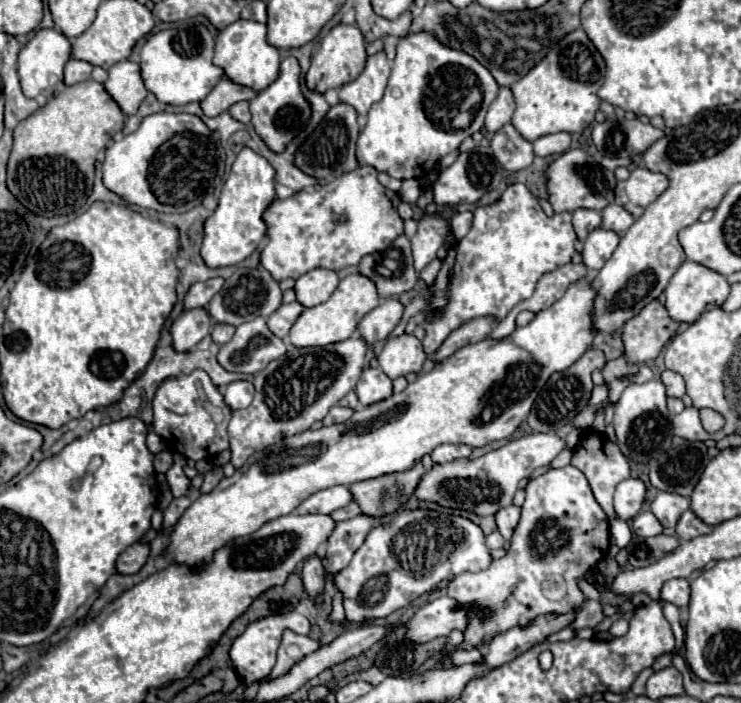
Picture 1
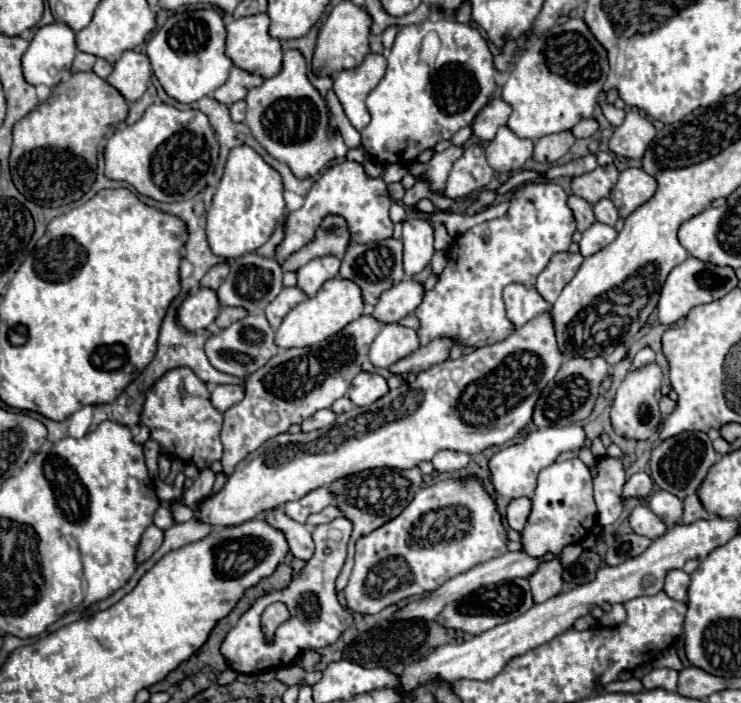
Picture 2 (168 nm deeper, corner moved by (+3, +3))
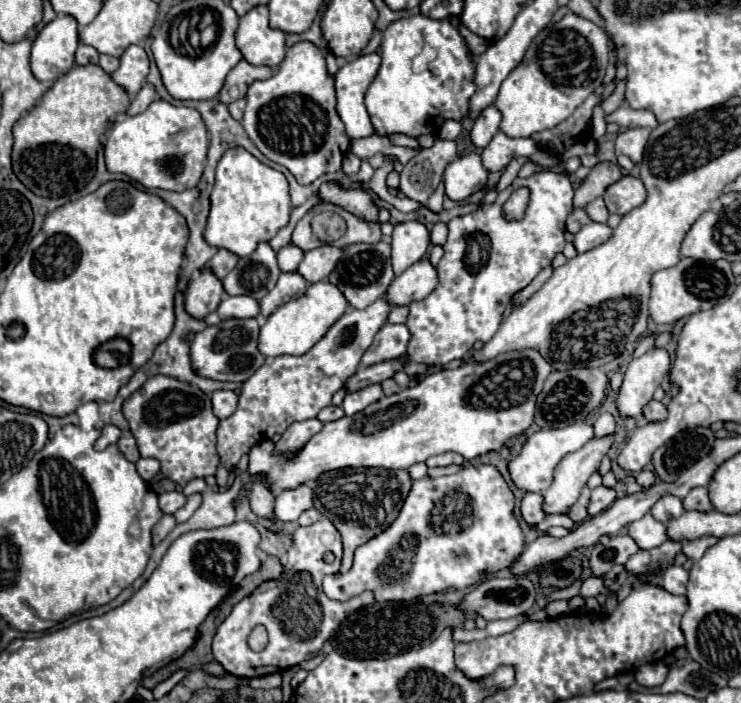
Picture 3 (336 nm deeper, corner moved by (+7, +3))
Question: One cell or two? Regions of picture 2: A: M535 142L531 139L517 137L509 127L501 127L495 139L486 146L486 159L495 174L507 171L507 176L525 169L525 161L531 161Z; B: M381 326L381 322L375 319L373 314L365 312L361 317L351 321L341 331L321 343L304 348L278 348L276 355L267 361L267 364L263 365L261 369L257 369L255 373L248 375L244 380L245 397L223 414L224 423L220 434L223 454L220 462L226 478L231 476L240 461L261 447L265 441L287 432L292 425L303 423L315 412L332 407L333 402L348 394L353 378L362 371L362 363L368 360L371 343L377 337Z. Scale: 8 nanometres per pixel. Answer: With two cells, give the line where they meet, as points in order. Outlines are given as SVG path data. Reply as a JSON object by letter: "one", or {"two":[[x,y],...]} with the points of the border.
{"A":"one","B":"one"}

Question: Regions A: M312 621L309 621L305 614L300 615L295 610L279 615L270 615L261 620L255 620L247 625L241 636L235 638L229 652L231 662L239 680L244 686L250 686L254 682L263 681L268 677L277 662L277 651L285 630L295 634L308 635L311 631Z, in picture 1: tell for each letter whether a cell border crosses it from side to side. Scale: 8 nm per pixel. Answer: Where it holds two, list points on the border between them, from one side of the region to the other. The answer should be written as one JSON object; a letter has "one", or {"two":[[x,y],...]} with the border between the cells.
{"A":"one"}

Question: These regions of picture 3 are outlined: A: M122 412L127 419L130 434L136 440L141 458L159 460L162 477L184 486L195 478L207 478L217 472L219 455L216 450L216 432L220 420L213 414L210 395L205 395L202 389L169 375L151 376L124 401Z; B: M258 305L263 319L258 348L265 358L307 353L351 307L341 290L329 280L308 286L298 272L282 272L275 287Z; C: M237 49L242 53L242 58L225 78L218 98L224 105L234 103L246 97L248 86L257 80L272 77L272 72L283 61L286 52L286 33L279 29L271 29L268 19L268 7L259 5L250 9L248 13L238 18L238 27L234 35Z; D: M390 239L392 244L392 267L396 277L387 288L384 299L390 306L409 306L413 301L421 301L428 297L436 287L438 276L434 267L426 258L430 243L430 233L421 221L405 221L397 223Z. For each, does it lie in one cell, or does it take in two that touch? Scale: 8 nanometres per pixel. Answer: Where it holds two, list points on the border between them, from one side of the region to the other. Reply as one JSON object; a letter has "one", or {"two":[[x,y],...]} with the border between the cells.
{"A":"one","B":{"two":[[308,286],[302,295],[284,302],[263,320]]},"C":{"two":[[242,58],[244,57],[251,64],[268,66],[273,70]]},"D":{"two":[[425,258],[417,260],[396,276]]}}

